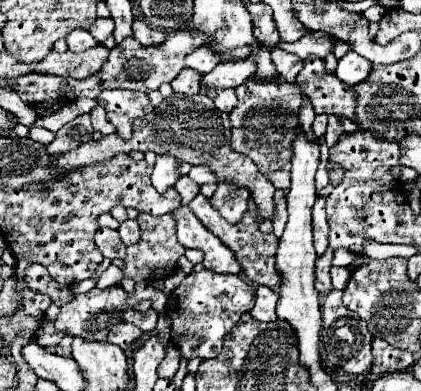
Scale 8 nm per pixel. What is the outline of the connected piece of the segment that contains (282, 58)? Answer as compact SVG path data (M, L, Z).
M279 47L271 49L271 59L273 59L275 67L277 67L277 75L283 77L285 81L295 83L295 77L297 77L297 73L301 71L303 61L301 61L297 55L287 53L287 51L279 49Z

